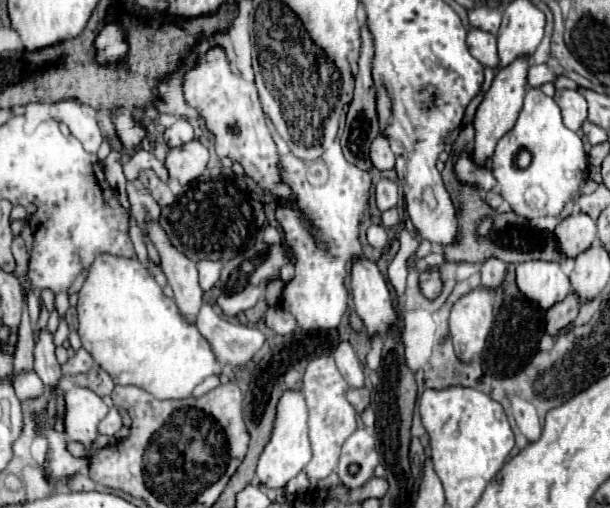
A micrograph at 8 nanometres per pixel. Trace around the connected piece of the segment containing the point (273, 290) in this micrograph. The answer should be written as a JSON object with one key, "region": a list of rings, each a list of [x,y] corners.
{"region":[[[276,280],[276,282],[270,282],[268,288],[266,288],[266,302],[272,306],[272,304],[278,304],[282,300],[282,292],[284,292],[284,282],[282,280]]]}

